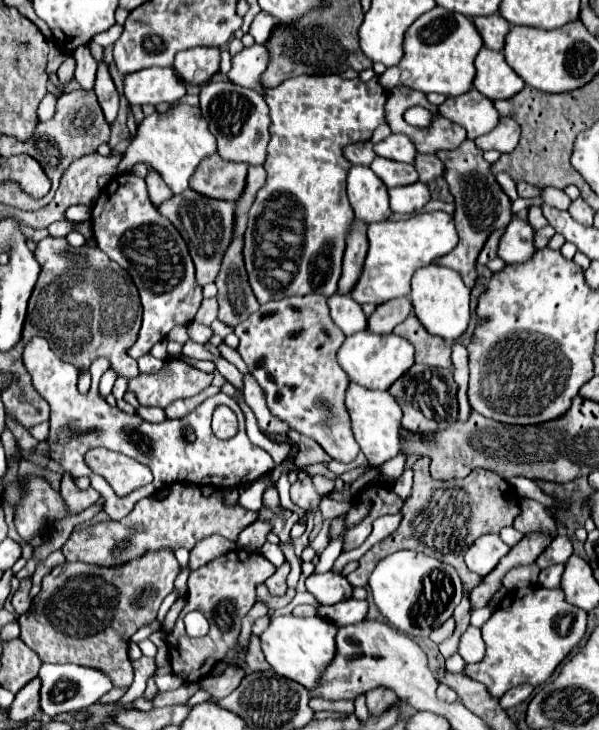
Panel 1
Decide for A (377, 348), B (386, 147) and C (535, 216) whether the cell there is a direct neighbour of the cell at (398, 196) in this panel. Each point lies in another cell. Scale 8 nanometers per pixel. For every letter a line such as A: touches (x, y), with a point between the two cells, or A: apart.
A: apart
B: apart
C: apart

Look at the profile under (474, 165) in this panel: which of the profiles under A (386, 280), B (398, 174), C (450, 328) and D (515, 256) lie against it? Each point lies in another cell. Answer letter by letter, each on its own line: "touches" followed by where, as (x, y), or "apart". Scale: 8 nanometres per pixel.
A: touches (457, 242)
B: apart
C: touches (455, 271)
D: touches (508, 223)

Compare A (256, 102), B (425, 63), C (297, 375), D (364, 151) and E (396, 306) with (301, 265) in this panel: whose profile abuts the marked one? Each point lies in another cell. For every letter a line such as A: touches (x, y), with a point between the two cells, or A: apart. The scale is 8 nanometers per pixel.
A: touches (270, 128)
B: touches (381, 84)
C: touches (295, 295)
D: touches (349, 144)
E: apart

